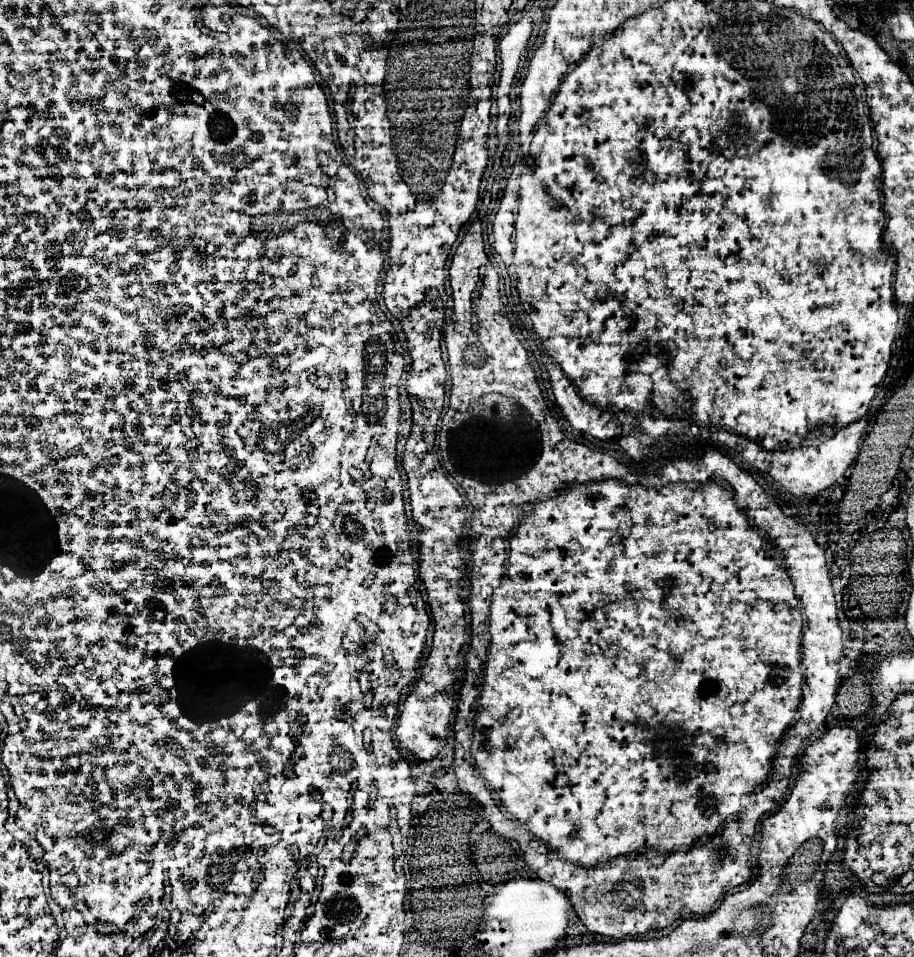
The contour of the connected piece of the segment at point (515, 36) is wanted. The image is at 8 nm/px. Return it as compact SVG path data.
M522 19L510 27L510 31L500 41L500 57L502 57L502 77L498 85L498 113L510 113L510 87L516 77L520 63L520 53L526 49L526 43L532 33L532 19Z

